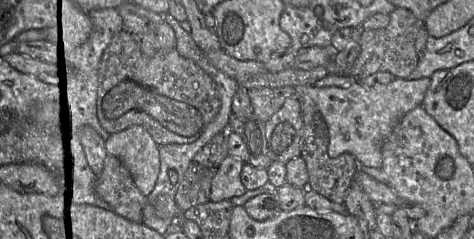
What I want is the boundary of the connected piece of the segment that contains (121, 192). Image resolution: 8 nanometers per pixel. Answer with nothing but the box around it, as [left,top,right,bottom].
[95,155,148,223]

